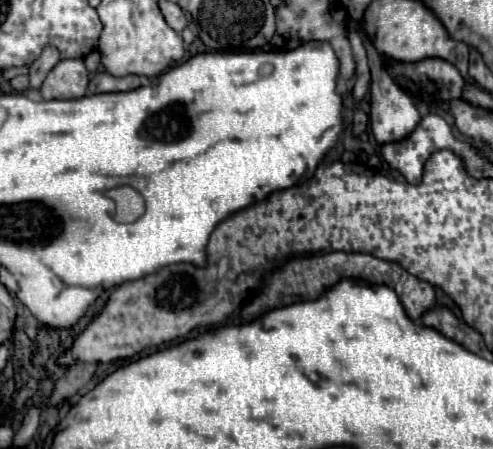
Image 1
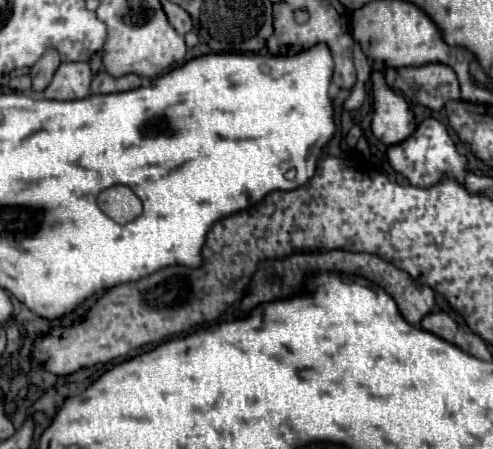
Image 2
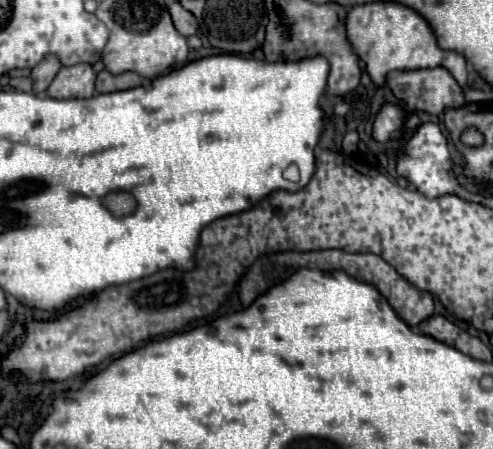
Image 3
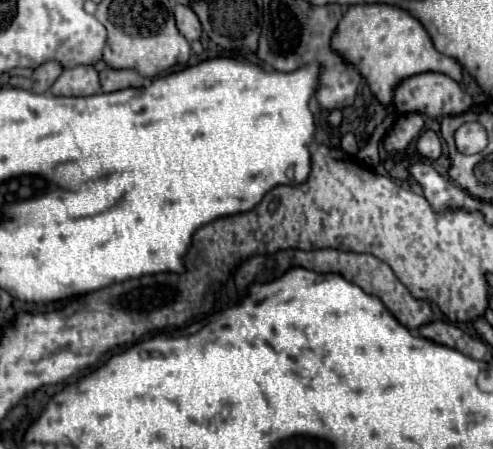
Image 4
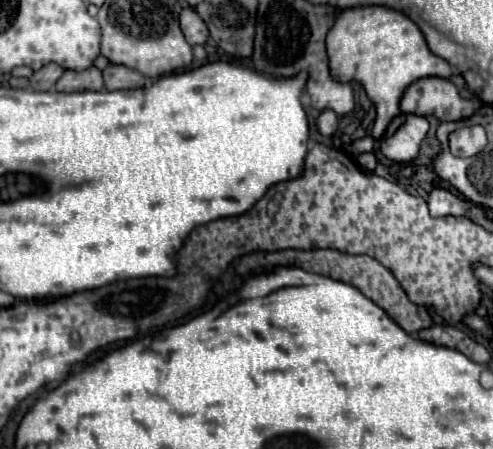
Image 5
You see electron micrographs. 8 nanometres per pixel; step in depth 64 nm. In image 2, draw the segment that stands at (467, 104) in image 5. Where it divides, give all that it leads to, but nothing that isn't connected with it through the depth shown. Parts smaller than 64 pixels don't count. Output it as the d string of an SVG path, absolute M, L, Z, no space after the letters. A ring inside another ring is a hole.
M424 64L408 68L386 68L386 80L390 88L402 92L408 100L440 110L446 100L460 98L460 84L456 72L446 64Z

